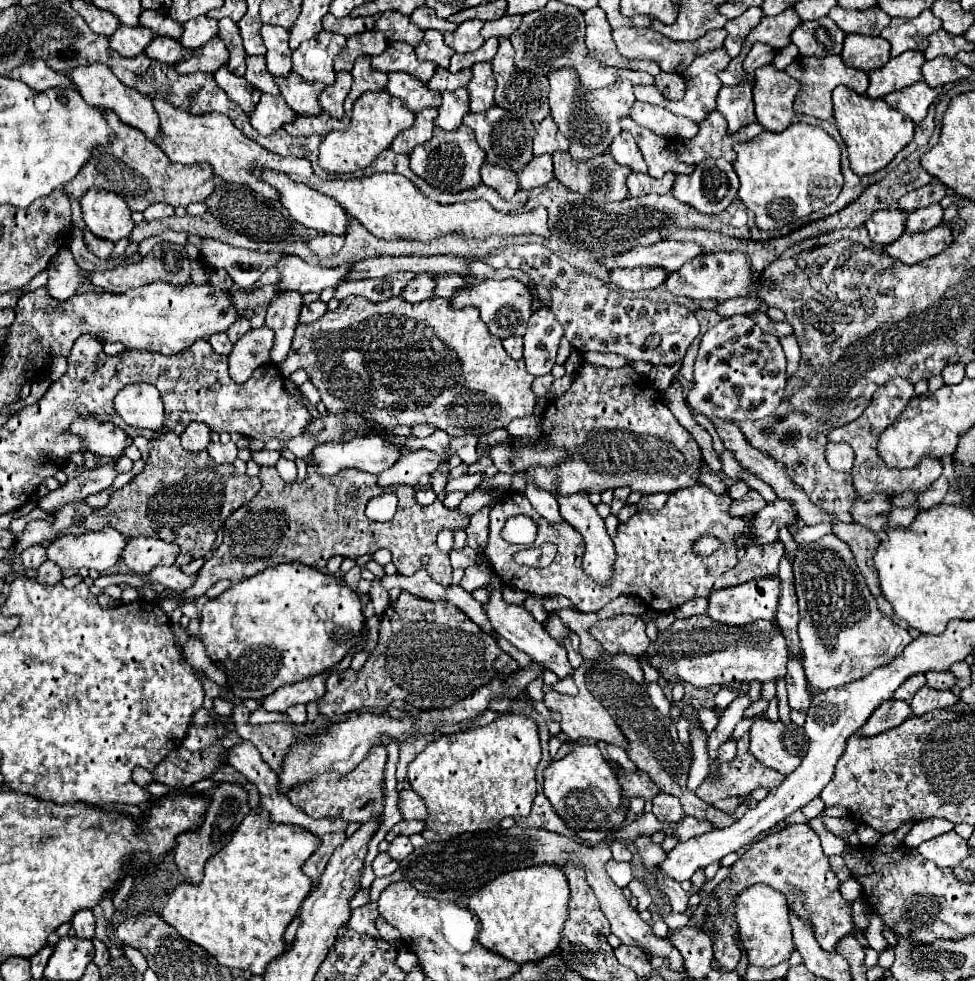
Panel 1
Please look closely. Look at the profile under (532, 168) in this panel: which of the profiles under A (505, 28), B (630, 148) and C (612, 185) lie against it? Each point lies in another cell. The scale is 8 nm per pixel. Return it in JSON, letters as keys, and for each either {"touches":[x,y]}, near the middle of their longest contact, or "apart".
{"A":"apart","B":"apart","C":{"touches":[552,166]}}

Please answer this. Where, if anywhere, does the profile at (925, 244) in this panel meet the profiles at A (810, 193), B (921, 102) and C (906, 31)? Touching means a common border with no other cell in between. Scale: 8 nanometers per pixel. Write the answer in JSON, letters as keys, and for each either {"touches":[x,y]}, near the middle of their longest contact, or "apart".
{"A":"apart","B":"apart","C":"apart"}

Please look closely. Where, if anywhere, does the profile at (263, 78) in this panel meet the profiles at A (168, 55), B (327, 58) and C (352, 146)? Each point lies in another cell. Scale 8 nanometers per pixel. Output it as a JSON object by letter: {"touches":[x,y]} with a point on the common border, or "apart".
{"A":"apart","B":"apart","C":"apart"}

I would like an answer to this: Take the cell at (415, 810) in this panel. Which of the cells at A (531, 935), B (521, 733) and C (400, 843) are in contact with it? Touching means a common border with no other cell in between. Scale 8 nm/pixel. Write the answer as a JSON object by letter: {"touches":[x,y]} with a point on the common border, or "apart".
{"A":"apart","B":{"touches":[423,801]},"C":"apart"}

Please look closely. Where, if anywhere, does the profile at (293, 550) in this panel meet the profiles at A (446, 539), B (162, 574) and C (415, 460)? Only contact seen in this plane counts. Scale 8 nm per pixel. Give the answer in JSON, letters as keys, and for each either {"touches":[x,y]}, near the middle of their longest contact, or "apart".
{"A":{"touches":[436,539]},"B":{"touches":[192,584]},"C":{"touches":[377,483]}}

